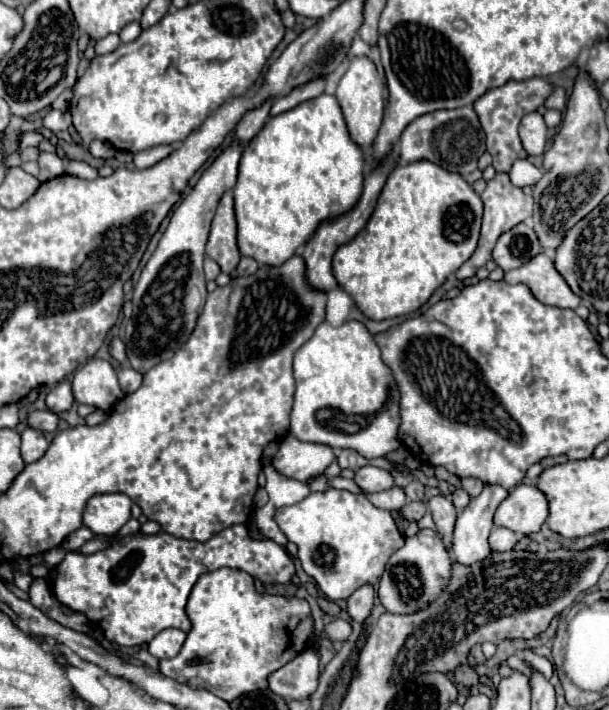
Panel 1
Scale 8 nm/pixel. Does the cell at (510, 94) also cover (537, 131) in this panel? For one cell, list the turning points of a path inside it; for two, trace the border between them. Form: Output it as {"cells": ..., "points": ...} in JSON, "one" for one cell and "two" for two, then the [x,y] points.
{"cells":"two","points":[[530,157],[527,154],[525,148],[523,148],[523,143],[521,142],[518,129],[521,120],[527,114],[537,111]]}

